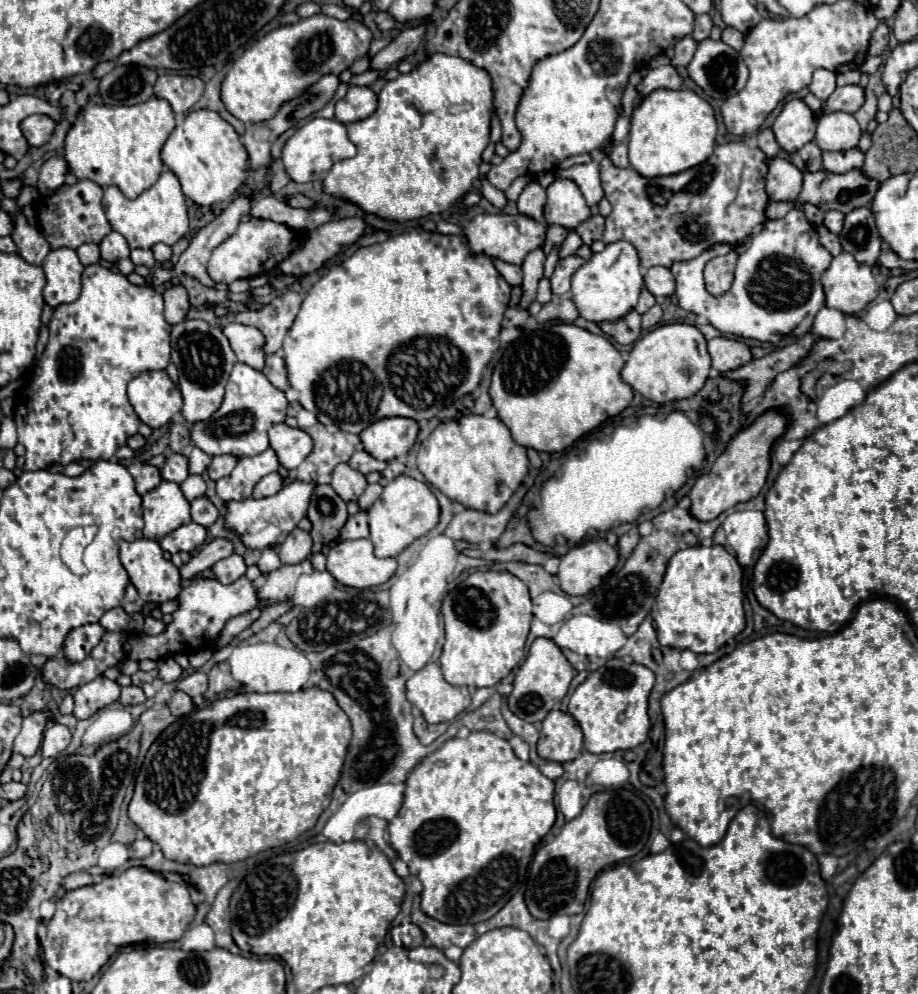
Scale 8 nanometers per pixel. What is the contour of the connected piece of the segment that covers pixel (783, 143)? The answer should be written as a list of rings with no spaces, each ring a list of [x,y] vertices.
[[[789,100],[771,128],[779,146],[787,154],[793,154],[813,140],[817,116],[813,110],[805,106],[803,100]]]

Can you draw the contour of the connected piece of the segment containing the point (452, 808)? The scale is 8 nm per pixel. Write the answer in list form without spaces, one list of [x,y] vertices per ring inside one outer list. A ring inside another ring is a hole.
[[[471,732],[467,738],[451,738],[447,740],[439,750],[435,750],[433,754],[425,756],[425,760],[421,760],[421,764],[407,776],[405,782],[405,798],[403,798],[403,806],[399,810],[399,814],[389,822],[389,844],[397,850],[399,858],[409,866],[411,874],[415,874],[421,884],[423,884],[423,892],[421,892],[421,910],[427,916],[433,916],[439,922],[445,924],[479,924],[489,920],[489,916],[495,916],[509,900],[511,896],[519,890],[519,884],[525,880],[525,872],[527,866],[531,862],[531,856],[535,852],[537,842],[551,830],[551,826],[555,824],[555,804],[553,804],[553,794],[555,794],[555,782],[549,780],[547,776],[543,776],[537,766],[533,766],[531,762],[523,762],[519,760],[509,742],[493,732]]]

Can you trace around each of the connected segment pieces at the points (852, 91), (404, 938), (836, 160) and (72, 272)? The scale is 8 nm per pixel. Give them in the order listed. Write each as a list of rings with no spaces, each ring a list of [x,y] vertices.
[[[841,86],[827,100],[823,100],[817,114],[821,116],[821,114],[837,112],[837,110],[855,114],[861,108],[863,100],[865,100],[865,92],[863,92],[861,86]]]
[[[405,922],[391,928],[391,936],[397,947],[415,948],[423,944],[423,932],[413,922]]]
[[[859,148],[845,152],[823,152],[823,168],[835,174],[847,174],[855,168],[861,168],[865,154]]]
[[[73,248],[51,250],[43,260],[43,272],[47,284],[43,288],[43,300],[51,308],[73,302],[81,294],[83,264],[79,262]]]

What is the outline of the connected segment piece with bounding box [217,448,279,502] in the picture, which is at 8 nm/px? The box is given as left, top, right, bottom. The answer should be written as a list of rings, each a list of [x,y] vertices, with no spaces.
[[[267,448],[265,452],[261,452],[257,456],[239,458],[235,470],[229,476],[217,480],[217,494],[225,502],[227,500],[245,500],[251,496],[255,484],[263,476],[277,472],[277,468],[279,468],[279,460],[271,448]]]

